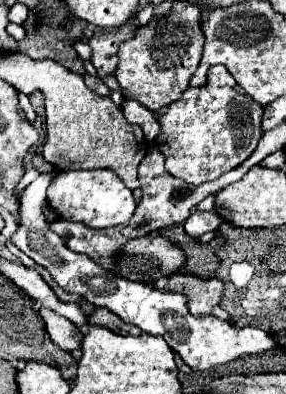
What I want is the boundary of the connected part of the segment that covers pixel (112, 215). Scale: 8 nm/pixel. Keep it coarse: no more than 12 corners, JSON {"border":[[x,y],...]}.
{"border":[[112,170],[58,172],[48,204],[88,228],[126,224],[132,190]]}

